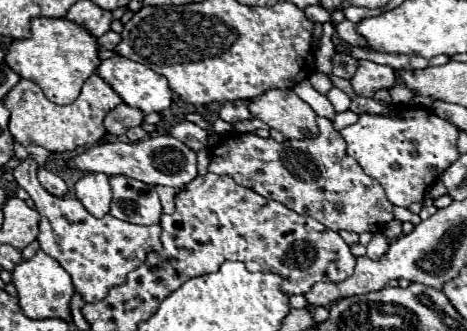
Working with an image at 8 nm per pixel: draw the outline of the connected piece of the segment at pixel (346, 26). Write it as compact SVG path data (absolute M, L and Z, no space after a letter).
M342 21L342 23L336 25L336 33L338 33L338 37L340 37L342 41L346 41L348 45L368 47L366 39L362 39L362 35L358 35L356 27L358 27L358 23L354 23L354 21Z

